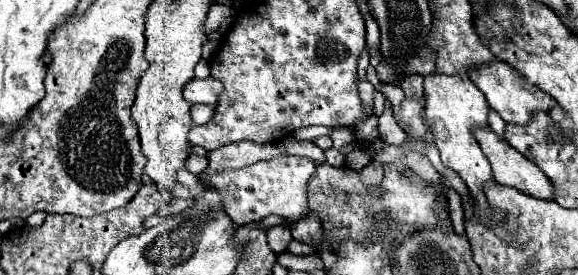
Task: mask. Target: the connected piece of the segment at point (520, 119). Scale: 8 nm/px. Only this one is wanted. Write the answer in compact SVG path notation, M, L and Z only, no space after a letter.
M499 59L471 71L471 81L475 81L477 89L483 91L483 95L487 97L491 109L495 109L503 117L505 123L529 125L529 121L531 121L531 117L535 117L535 113L541 113L541 111L549 113L551 107L555 107L555 101L547 93L543 93L541 89L531 85L525 77L521 77L521 73L517 69L513 69L511 65L507 65Z

